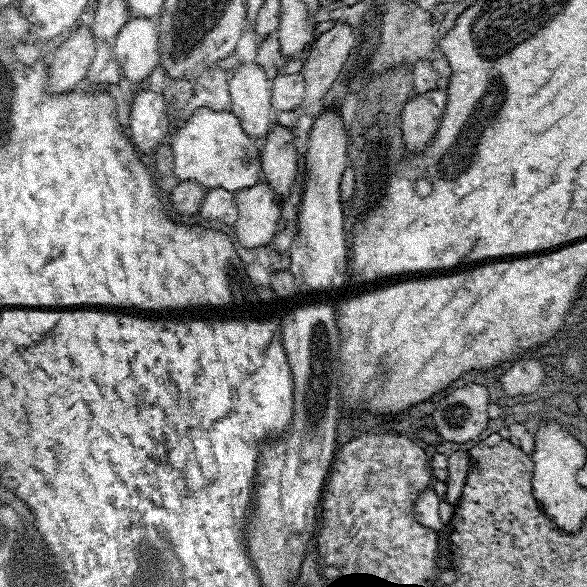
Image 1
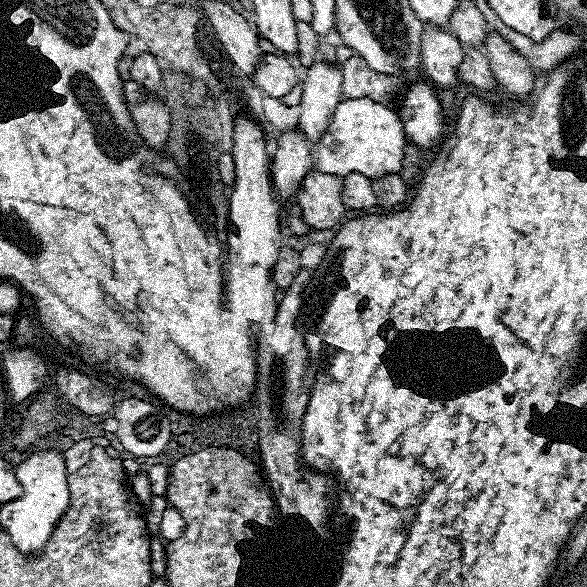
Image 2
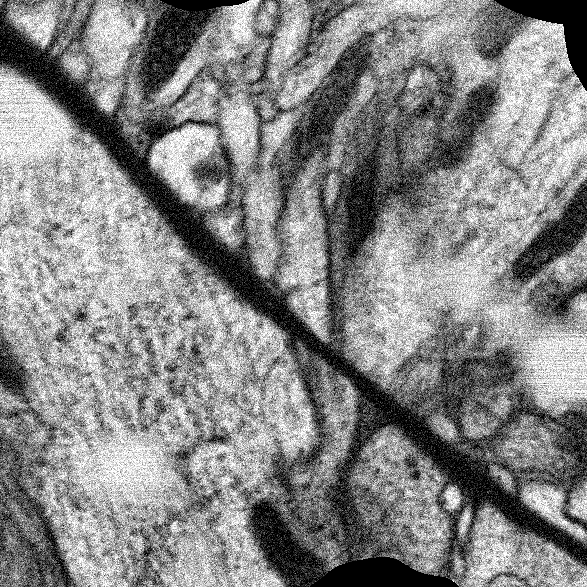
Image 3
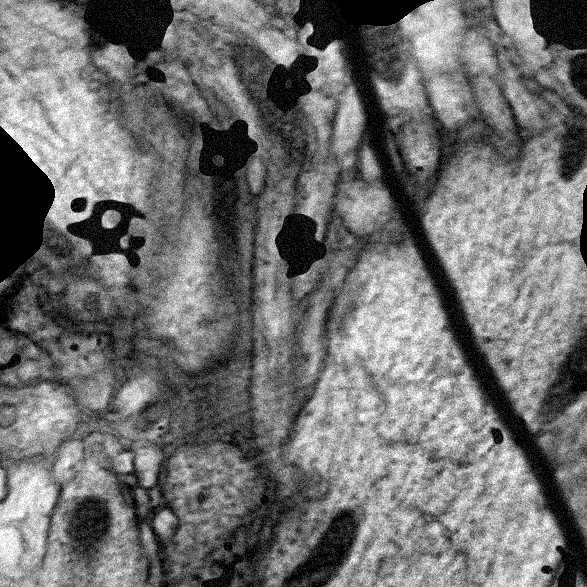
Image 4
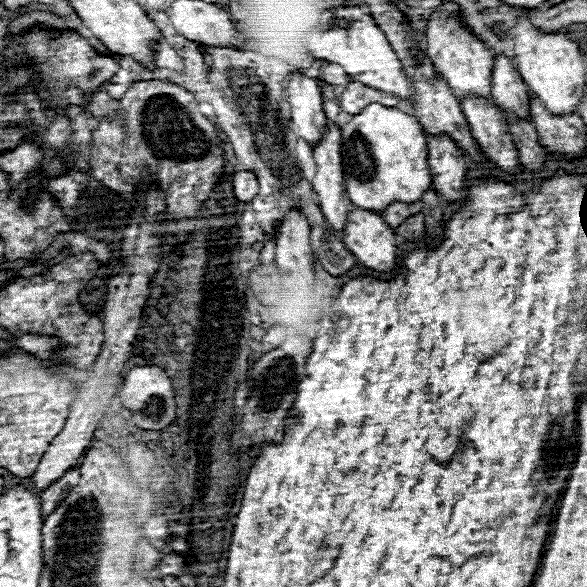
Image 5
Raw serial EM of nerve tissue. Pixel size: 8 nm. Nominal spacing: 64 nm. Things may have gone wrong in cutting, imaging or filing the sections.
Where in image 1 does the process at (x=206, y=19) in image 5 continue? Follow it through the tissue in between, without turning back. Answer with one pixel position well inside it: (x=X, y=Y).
(x=289, y=90)

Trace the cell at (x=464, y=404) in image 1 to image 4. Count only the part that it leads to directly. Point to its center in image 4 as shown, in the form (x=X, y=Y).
(x=144, y=411)

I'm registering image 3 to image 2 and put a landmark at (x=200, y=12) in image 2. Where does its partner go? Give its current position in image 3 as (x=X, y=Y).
(x=367, y=20)

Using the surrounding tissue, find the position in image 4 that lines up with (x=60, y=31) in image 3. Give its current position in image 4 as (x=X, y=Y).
(x=486, y=6)

